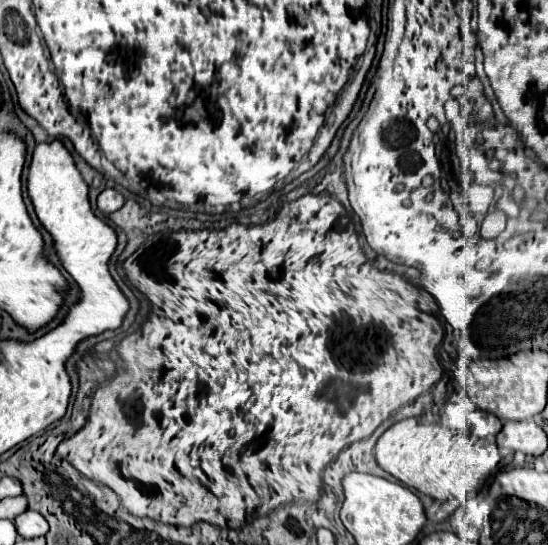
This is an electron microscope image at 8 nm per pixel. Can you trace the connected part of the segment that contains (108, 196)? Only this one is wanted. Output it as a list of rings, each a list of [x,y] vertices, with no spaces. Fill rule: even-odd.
[[[113,188],[103,190],[103,192],[99,194],[99,198],[97,198],[97,206],[99,206],[103,212],[107,212],[107,214],[119,210],[123,204],[125,204],[123,194],[117,192],[117,190],[113,190]]]

